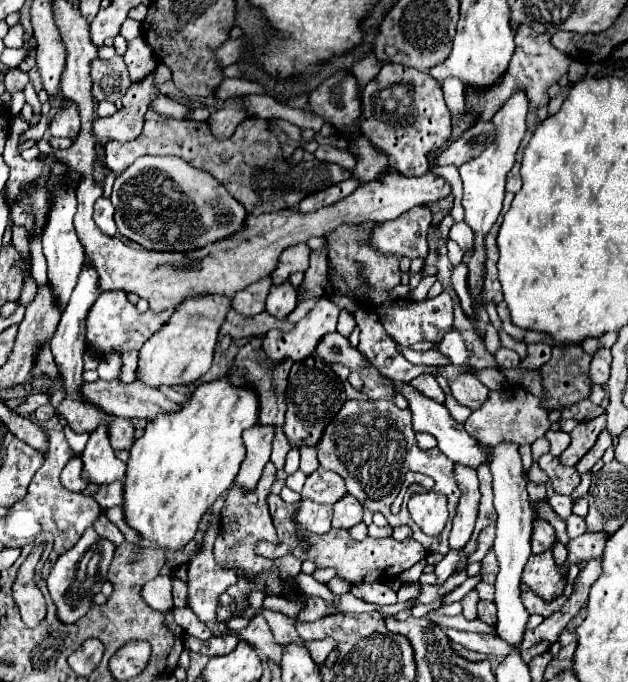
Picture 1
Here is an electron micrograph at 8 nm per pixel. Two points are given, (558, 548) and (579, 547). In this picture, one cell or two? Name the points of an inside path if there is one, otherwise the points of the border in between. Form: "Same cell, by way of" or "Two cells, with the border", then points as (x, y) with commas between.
Two cells, with the border (567, 547), (568, 559), (565, 562), (565, 568), (568, 570)

